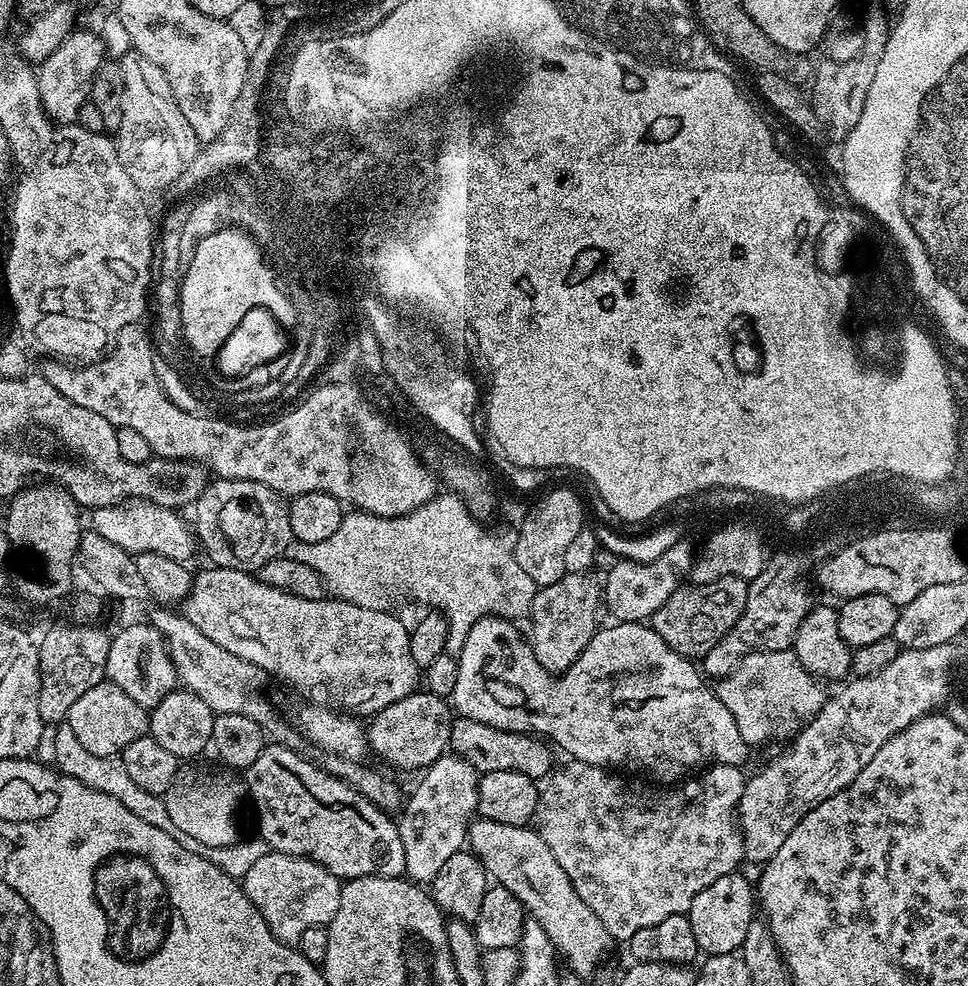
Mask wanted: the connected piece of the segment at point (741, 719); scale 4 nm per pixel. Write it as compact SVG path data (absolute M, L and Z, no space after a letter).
M774 650L773 652L750 652L741 655L740 663L733 668L729 676L717 679L714 684L716 697L730 710L734 717L734 723L738 725L738 734L750 746L764 744L772 739L783 728L795 729L809 720L813 720L822 710L826 699L825 685L817 677L812 676L798 662L795 651L792 650Z

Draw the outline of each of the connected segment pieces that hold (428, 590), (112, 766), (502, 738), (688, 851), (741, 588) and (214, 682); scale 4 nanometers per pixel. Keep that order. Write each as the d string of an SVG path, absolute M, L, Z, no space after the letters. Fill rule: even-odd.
M451 490L441 491L430 502L405 516L382 518L368 512L352 510L347 513L335 534L323 542L293 542L289 544L287 556L294 562L318 570L324 591L329 597L349 600L351 604L366 606L374 610L389 611L399 596L407 592L416 592L420 604L428 604L429 609L441 612L448 620L448 637L445 652L449 656L459 657L466 642L466 634L483 616L501 616L513 622L527 617L534 602L537 586L534 578L518 566L513 549L508 548L492 532L483 528L481 521L473 516L468 505Z
M66 722L61 723L55 732L56 737L52 740L52 756L56 759L54 764L59 771L70 778L78 778L78 782L82 782L94 790L102 790L102 794L110 794L110 798L118 798L118 802L122 802L122 806L126 806L126 810L138 814L138 818L150 822L150 826L158 826L162 830L166 830L166 834L170 834L170 838L174 838L182 846L186 846L186 850L206 858L206 862L214 862L214 866L218 866L218 870L242 878L246 874L246 870L250 870L250 866L255 866L261 858L266 858L266 854L270 851L268 843L259 838L253 838L253 840L240 838L236 844L228 846L206 846L205 843L198 842L197 838L190 838L185 831L178 830L177 824L173 823L163 799L150 794L150 790L142 790L142 786L138 786L134 783L134 778L130 778L130 774L126 774L126 766L120 756L90 754L90 750L86 750L86 746L82 746L82 742L78 742L78 738L74 738L74 730L70 730L70 726Z
M457 715L452 721L452 733L448 739L448 746L451 755L461 756L481 774L494 770L514 770L540 782L554 768L554 763L552 764L553 749L543 739L526 732L511 732L495 728L486 722L474 722L474 718L466 718L462 715Z
M575 759L565 768L559 768L539 789L534 824L546 846L550 846L550 854L558 858L558 866L562 866L572 880L578 898L602 920L613 941L626 942L634 938L638 930L646 930L646 926L654 926L654 922L662 922L662 918L687 914L690 902L694 902L710 882L718 882L718 878L741 867L740 860L743 861L745 855L738 809L746 776L740 768L712 764L699 773L697 780L688 778L675 786L650 786L652 788L631 784L626 777L615 776L615 771Z
M728 576L722 582L693 587L693 592L679 590L668 603L653 614L650 627L659 634L662 642L666 642L666 646L670 646L678 655L689 658L707 657L708 646L713 644L715 648L719 648L724 642L724 635L738 622L746 606L748 586L749 581L737 576ZM696 630L698 636L692 636L696 634Z
M156 606L150 617L150 623L160 631L168 653L176 667L179 683L187 691L193 692L206 706L210 706L213 714L246 714L246 718L254 718L260 727L275 743L286 748L303 749L305 737L295 727L287 728L276 717L267 698L260 693L260 687L266 681L265 672L258 666L230 654L230 650L222 650L218 642L210 642L206 634L194 622L187 620L179 611L168 606ZM176 611L176 612L172 612Z

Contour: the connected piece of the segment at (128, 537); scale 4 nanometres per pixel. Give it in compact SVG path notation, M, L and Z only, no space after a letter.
M125 501L110 508L97 508L92 513L93 529L133 556L140 553L156 553L178 562L187 563L196 551L196 540L177 511L158 507L148 501Z

